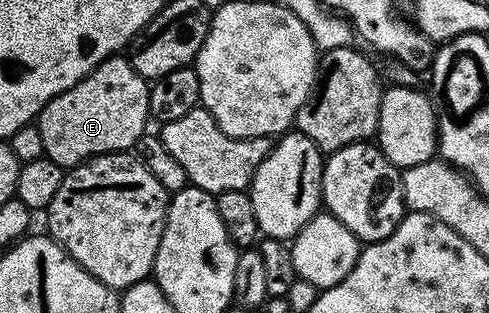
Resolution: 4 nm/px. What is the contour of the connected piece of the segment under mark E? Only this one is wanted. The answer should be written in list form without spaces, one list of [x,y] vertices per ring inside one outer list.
[[[115,55],[104,59],[91,71],[76,87],[56,95],[38,112],[36,124],[40,131],[40,139],[44,139],[44,154],[51,157],[57,165],[73,167],[90,160],[91,157],[100,157],[104,153],[121,153],[130,151],[137,146],[142,134],[147,132],[146,121],[151,120],[148,99],[150,85],[132,67],[129,56]]]

